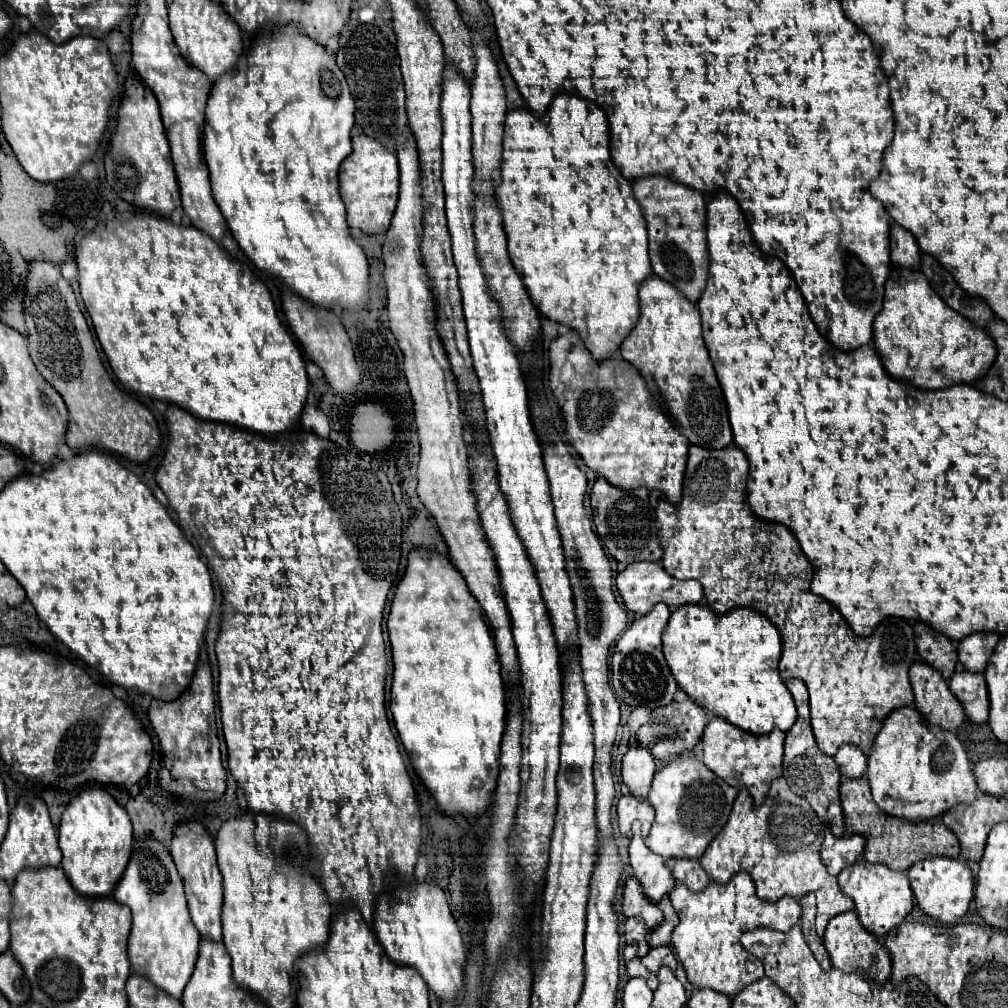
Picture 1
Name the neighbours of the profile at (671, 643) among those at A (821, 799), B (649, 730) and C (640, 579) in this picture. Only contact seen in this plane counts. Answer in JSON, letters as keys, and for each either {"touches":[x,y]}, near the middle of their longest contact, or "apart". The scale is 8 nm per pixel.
{"A":{"touches":[794,705]},"B":{"touches":[700,705]},"C":{"touches":[687,603]}}

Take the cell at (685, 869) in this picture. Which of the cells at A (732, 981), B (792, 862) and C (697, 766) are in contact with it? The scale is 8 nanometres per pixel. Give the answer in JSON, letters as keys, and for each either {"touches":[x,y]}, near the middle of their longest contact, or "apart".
{"A":{"touches":[691,889]},"B":{"touches":[704,868]},"C":{"touches":[682,857]}}

